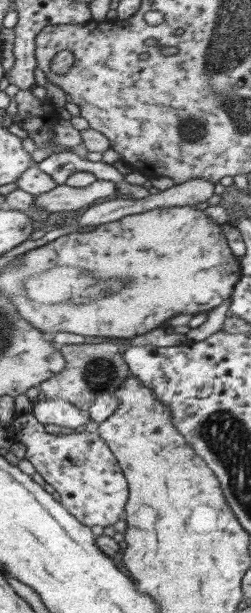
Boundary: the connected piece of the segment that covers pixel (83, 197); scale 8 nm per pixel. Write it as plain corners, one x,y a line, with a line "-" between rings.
94,180
92,184
84,188
74,188
64,185
54,185
50,191
33,195
34,203
32,206
44,212
79,212
86,208
88,204
93,204
101,198
108,198
114,194
115,184
111,180

